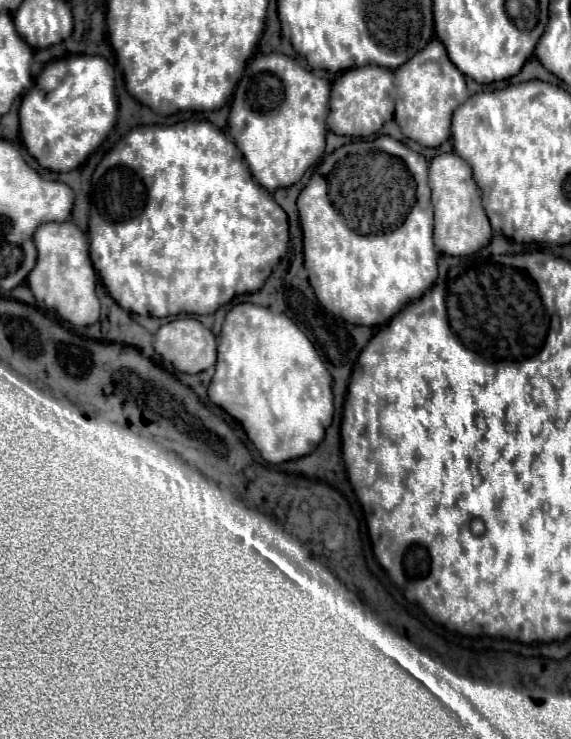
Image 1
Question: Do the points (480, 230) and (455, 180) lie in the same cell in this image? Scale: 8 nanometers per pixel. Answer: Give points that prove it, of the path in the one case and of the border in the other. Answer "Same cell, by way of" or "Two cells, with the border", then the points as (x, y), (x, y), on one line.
Same cell, by way of (474, 202)

